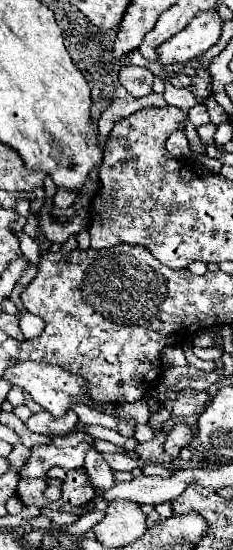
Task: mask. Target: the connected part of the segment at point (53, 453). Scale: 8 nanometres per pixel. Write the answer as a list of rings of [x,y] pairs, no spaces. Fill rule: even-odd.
[[[76,430],[70,436],[56,436],[50,446],[32,448],[32,456],[20,468],[20,474],[24,478],[34,478],[34,476],[44,478],[48,468],[52,466],[70,468],[70,470],[82,468],[88,450],[96,450],[96,446],[94,446],[94,436],[84,430]]]

